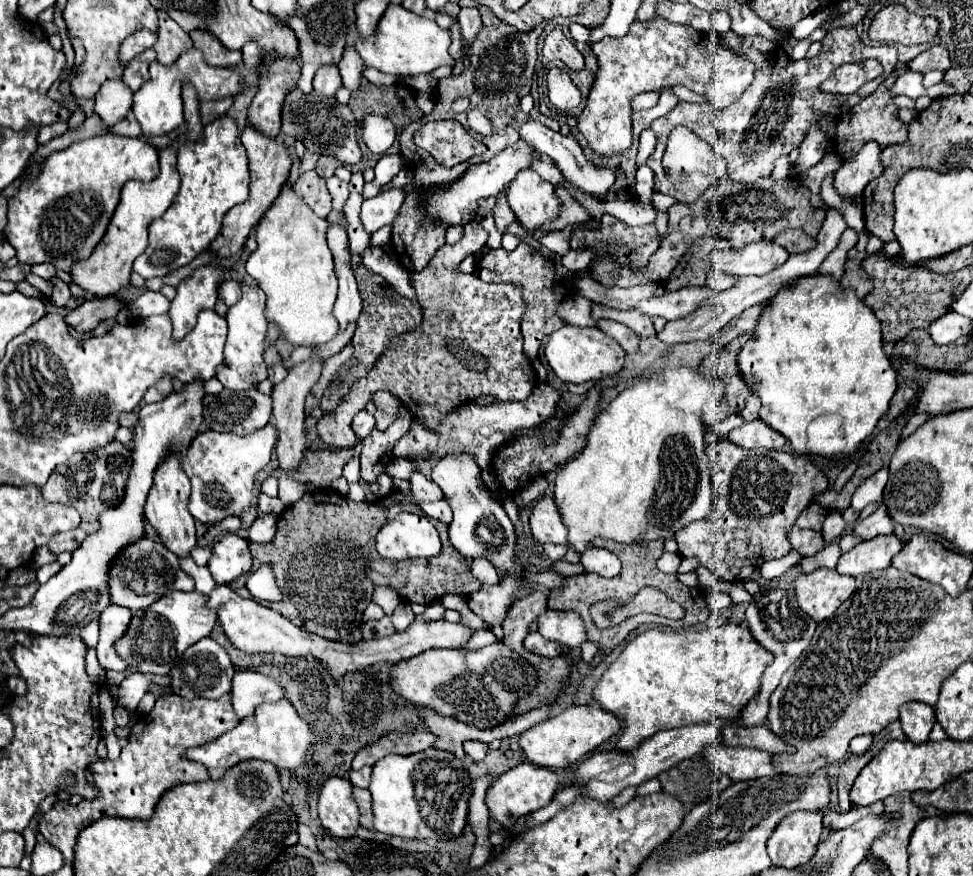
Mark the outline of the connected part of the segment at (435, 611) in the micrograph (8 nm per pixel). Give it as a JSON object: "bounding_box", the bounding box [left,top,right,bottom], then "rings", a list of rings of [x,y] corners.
{"bounding_box":[416,601,446,621],"rings":[[[436,601],[436,603],[432,603],[432,605],[428,605],[426,607],[426,611],[422,613],[422,615],[416,615],[416,621],[434,621],[434,619],[442,619],[444,617],[444,613],[446,613],[446,609],[444,609],[444,605],[440,603],[440,601]]]}

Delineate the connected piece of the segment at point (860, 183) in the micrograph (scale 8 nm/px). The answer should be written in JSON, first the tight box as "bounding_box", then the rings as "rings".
{"bounding_box":[832,141,880,195],"rings":[[[870,141],[854,159],[842,163],[842,167],[834,173],[832,185],[840,195],[862,195],[864,187],[880,173],[880,147]]]}

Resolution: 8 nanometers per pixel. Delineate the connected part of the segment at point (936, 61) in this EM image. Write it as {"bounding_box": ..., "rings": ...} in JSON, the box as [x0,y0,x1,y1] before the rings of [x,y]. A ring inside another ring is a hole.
{"bounding_box":[908,45,950,73],"rings":[[[932,45],[928,51],[914,57],[914,61],[910,61],[908,67],[910,67],[910,71],[918,71],[918,73],[928,73],[934,69],[946,73],[950,69],[948,49],[944,45]]]}

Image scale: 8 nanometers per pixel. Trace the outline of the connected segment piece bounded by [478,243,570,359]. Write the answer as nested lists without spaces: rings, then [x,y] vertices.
[[[520,243],[514,251],[504,249],[490,249],[478,263],[478,277],[484,283],[514,283],[520,287],[526,311],[522,317],[522,335],[524,335],[524,353],[530,359],[536,359],[538,347],[542,341],[560,325],[564,325],[562,319],[556,317],[556,307],[568,293],[568,273],[560,267],[560,257],[552,255],[546,249],[536,251],[530,245]]]

